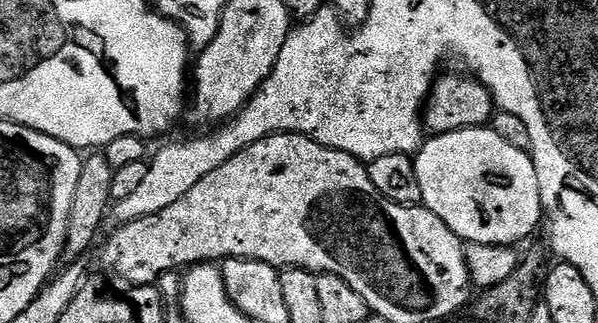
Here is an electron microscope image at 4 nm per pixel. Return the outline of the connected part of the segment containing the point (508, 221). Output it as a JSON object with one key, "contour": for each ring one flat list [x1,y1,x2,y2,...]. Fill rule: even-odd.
{"contour":[[470,126,428,139,414,155,417,184,421,184,422,205,432,210,464,243,515,246,538,228,539,221,544,221,545,211,537,184,537,172,528,151,513,148,513,144,501,140,501,136,497,136,497,132,487,126]]}

